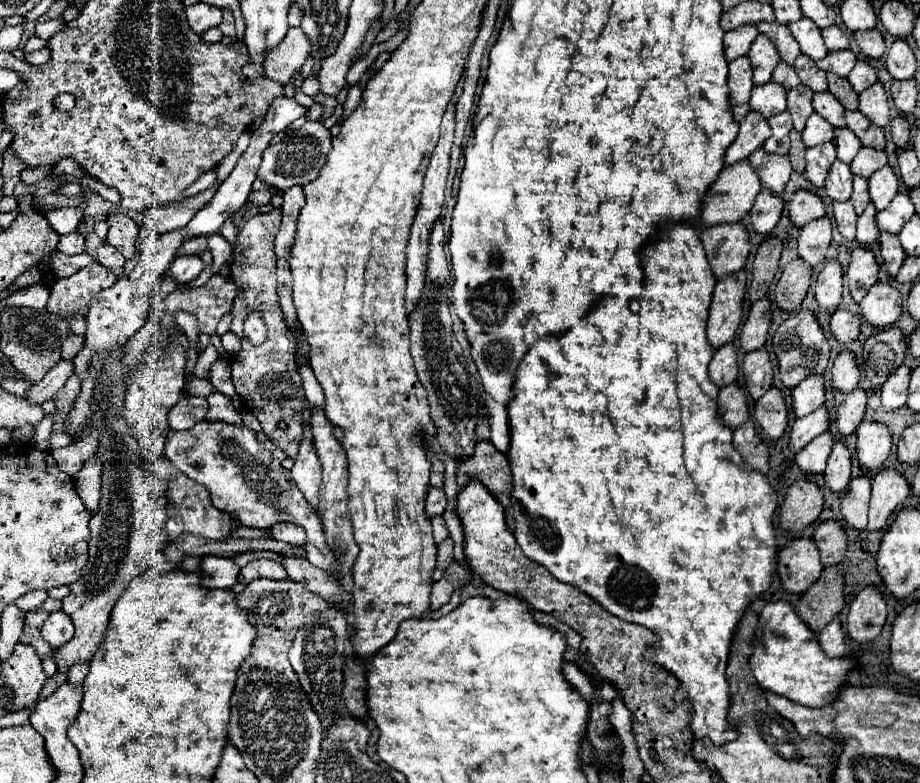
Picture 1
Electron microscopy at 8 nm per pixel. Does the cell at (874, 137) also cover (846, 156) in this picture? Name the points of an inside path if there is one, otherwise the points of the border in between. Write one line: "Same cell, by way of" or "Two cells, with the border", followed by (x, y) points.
Two cells, with the border (847, 126), (857, 135), (857, 138), (862, 142), (863, 146)

